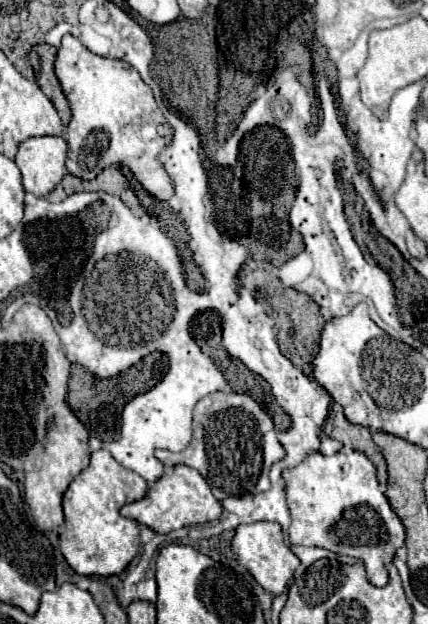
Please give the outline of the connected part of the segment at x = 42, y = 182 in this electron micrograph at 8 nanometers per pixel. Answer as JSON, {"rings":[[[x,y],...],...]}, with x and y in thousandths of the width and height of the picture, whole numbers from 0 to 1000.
{"rings":[[[75,220],[42,232],[37,264],[51,274],[51,296],[61,306],[79,309],[84,316],[107,316],[154,280],[150,255],[154,255],[154,226],[145,220]]]}

